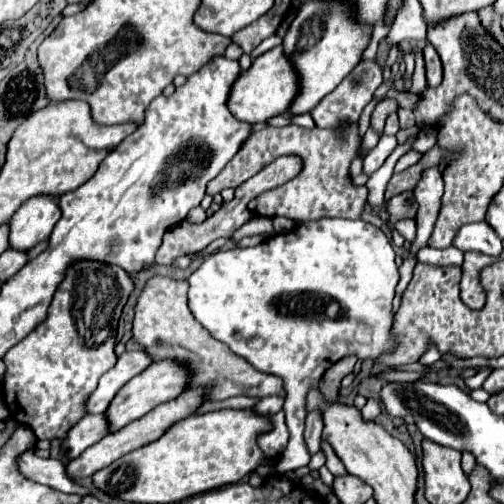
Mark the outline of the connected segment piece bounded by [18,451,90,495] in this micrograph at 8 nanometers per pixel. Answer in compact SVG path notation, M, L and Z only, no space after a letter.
M26 451L20 459L18 459L18 467L20 471L46 487L58 489L62 493L76 493L76 495L90 495L90 491L82 485L78 485L74 479L68 477L66 473L66 465L60 459L42 459L38 455L34 455L34 451Z

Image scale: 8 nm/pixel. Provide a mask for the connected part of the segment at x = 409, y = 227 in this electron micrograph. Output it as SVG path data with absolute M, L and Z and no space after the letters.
M402 219L396 223L396 231L406 239L406 241L412 241L416 237L416 223L414 219Z

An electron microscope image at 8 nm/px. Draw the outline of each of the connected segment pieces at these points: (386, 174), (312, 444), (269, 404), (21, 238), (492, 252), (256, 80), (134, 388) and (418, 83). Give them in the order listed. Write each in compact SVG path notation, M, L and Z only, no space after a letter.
M416 136L411 137L407 142L402 145L398 145L396 149L388 156L388 159L384 161L384 165L366 181L366 189L368 189L368 203L372 207L372 214L378 215L380 209L385 204L384 194L386 190L386 183L390 181L392 173L394 173L394 165L396 165L398 159L408 152L411 148L411 144L416 140Z
M310 411L306 417L306 429L304 429L304 439L311 455L320 451L320 437L322 437L322 411Z
M274 395L274 397L264 397L264 399L260 399L258 401L258 405L254 407L254 411L256 413L276 413L276 411L280 411L282 409L282 403L284 403L284 397L278 397L278 395Z
M38 195L22 203L10 221L10 247L28 251L48 239L62 215L56 201L58 197Z
M484 221L464 225L454 239L454 247L462 251L478 251L490 257L498 257L502 253L502 241L498 239L496 231L492 231Z
M278 45L278 47L270 49L268 53L260 55L258 59L254 59L252 67L240 75L240 79L232 87L232 93L230 93L230 99L228 99L228 109L240 121L260 123L260 121L268 121L270 117L286 113L296 95L298 95L296 69L286 59L284 47Z
M170 361L152 363L142 375L136 375L130 383L126 383L126 387L122 387L122 391L118 391L118 395L114 397L110 409L106 411L108 421L110 421L110 431L118 431L126 427L128 423L150 413L156 405L176 399L184 391L186 391L186 371L182 371L178 363L170 363Z
M414 47L412 49L414 53L414 59L416 59L416 69L414 69L414 75L412 75L412 87L410 91L416 93L416 95L422 95L424 89L428 87L426 83L426 69L424 69L424 57L422 57L422 47Z

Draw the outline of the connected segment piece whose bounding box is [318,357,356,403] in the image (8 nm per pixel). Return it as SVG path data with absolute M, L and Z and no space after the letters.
M348 357L348 359L340 359L338 363L334 363L322 377L322 381L318 383L318 391L324 397L326 403L336 403L338 399L338 389L340 389L340 381L354 369L356 365L356 357Z

